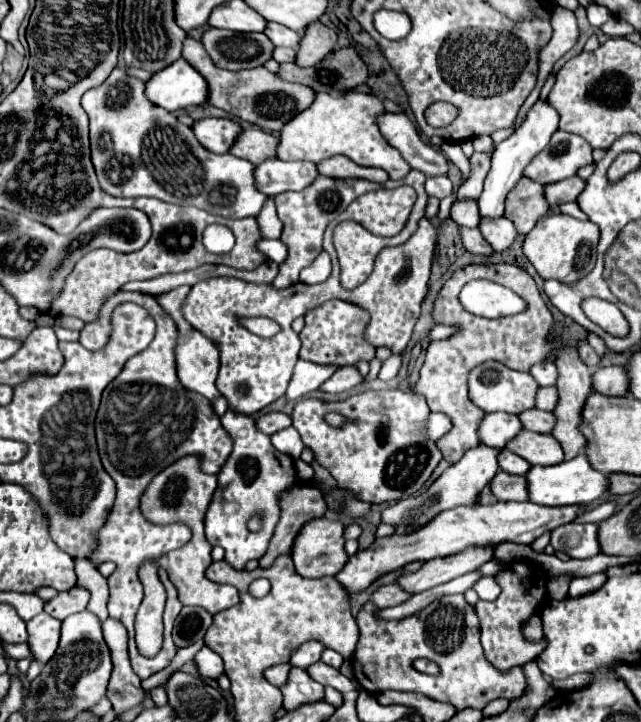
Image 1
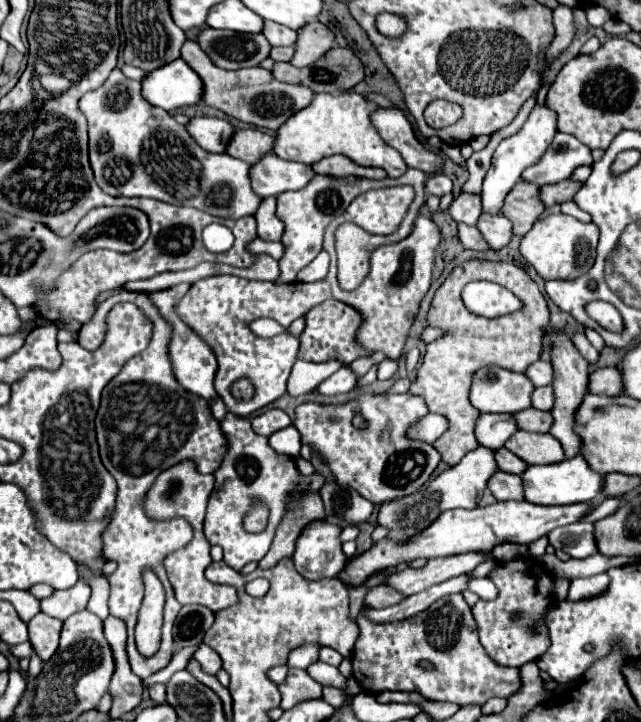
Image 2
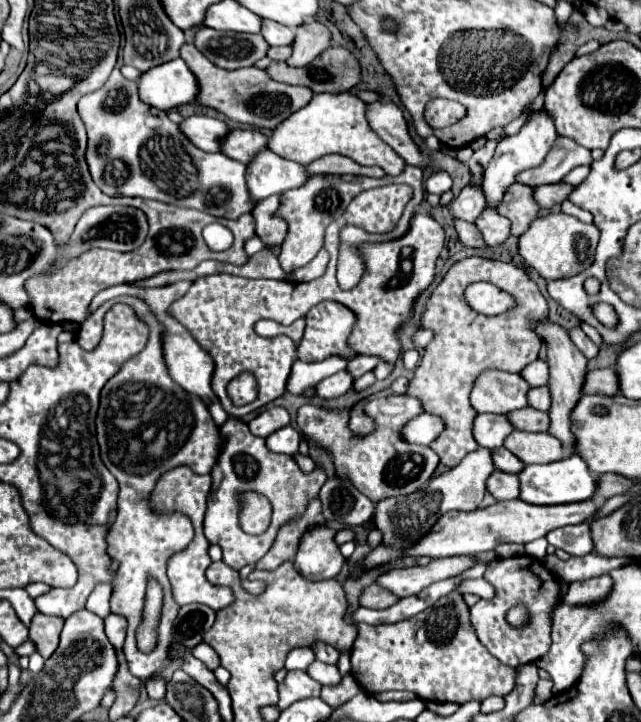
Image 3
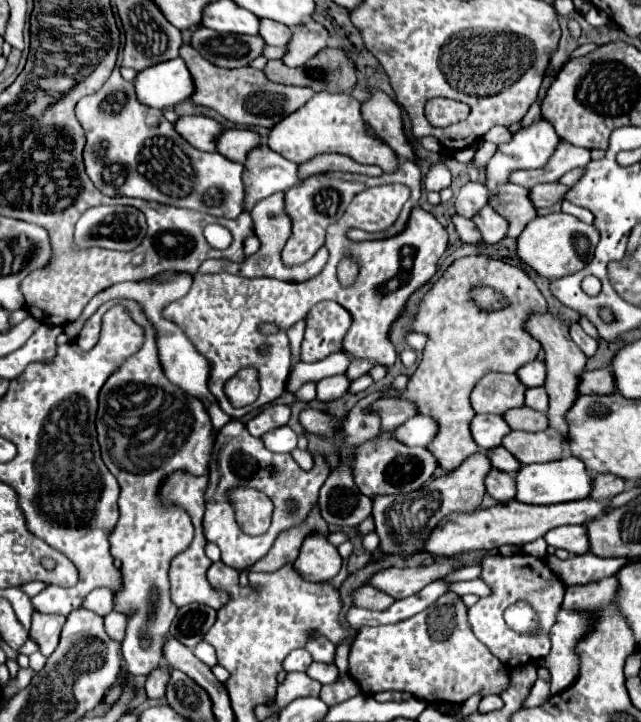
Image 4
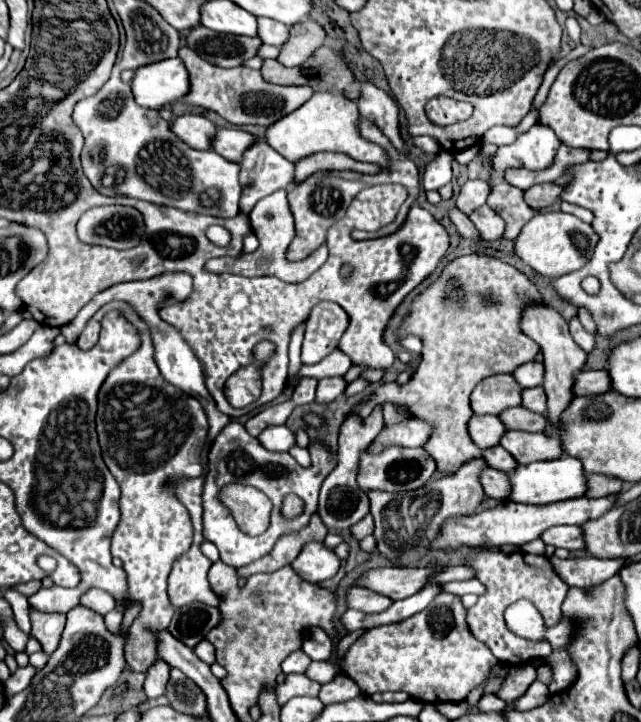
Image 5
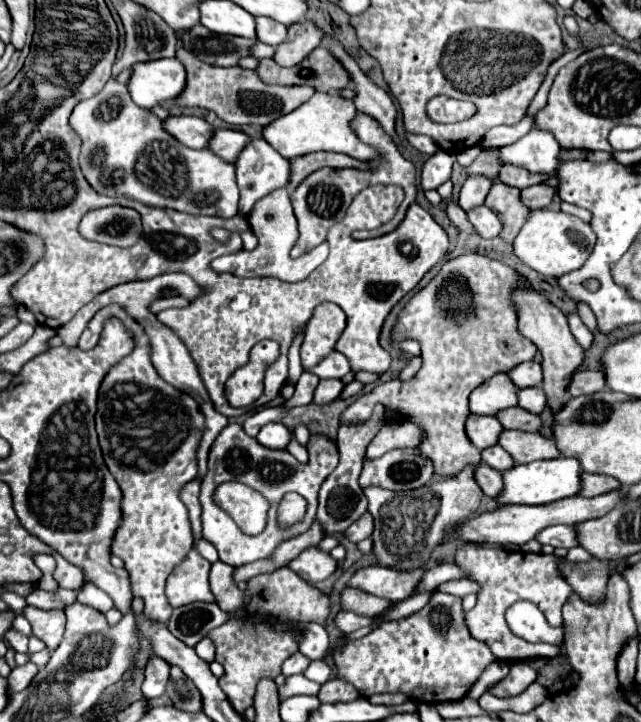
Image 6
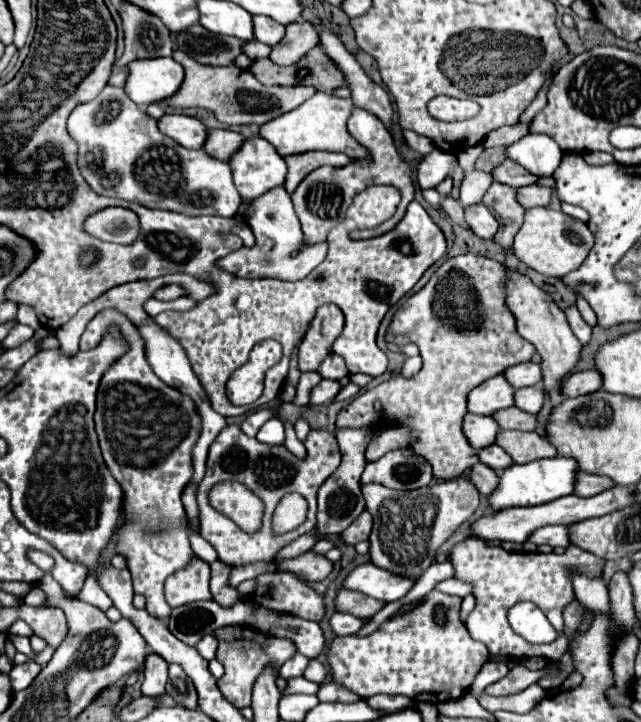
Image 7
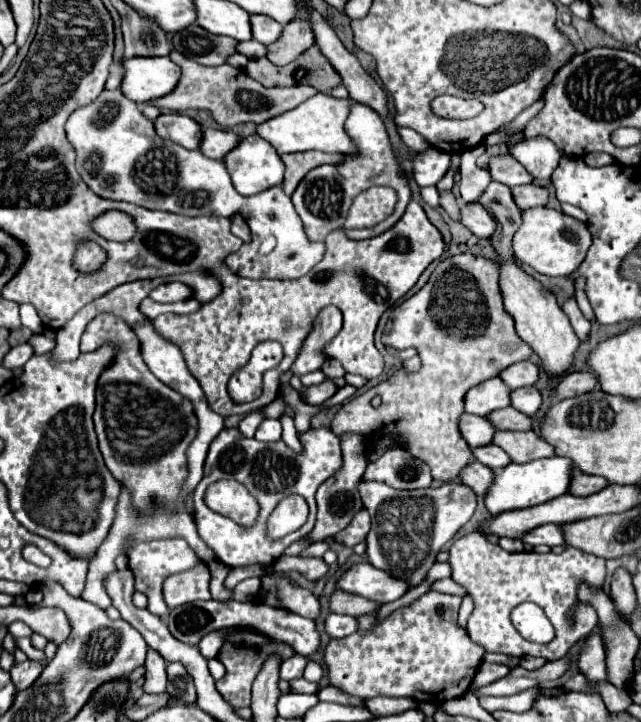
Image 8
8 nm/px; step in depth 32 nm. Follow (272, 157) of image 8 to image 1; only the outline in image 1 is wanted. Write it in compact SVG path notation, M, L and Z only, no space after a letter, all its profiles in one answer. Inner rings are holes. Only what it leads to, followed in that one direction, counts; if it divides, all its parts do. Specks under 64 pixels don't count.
M266 158L254 170L256 190L266 196L276 196L288 190L302 190L318 176L312 162L284 162L280 158Z

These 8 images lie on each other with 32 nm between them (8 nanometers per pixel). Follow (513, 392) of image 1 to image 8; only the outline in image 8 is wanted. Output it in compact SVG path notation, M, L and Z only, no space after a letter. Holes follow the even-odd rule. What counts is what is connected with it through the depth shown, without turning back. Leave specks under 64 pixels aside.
M500 378L484 380L482 384L468 390L464 396L464 410L468 414L486 416L492 410L506 408L510 404L510 388Z

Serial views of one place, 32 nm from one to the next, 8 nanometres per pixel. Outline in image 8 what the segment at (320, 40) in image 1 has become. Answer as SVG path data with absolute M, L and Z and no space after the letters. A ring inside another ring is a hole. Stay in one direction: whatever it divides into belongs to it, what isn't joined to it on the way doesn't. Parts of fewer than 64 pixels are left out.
M292 20L284 26L284 34L280 34L280 38L272 46L266 46L268 48L266 58L276 66L284 66L296 60L312 44L314 34L310 24L306 20Z

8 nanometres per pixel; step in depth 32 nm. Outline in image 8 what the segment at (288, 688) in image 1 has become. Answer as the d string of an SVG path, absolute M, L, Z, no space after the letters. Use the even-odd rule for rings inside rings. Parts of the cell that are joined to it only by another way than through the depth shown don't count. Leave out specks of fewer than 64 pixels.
M304 678L292 680L290 686L292 686L292 692L300 692L300 694L316 694L316 690L318 690L316 682L308 682L308 680L304 680Z

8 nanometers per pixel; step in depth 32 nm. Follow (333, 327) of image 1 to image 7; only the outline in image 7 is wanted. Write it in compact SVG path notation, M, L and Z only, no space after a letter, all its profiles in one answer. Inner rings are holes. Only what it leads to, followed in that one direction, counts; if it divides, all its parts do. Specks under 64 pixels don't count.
M334 304L320 306L304 336L304 342L300 344L298 370L300 372L318 370L322 360L328 356L334 338L342 332L342 328L344 328L342 310Z

